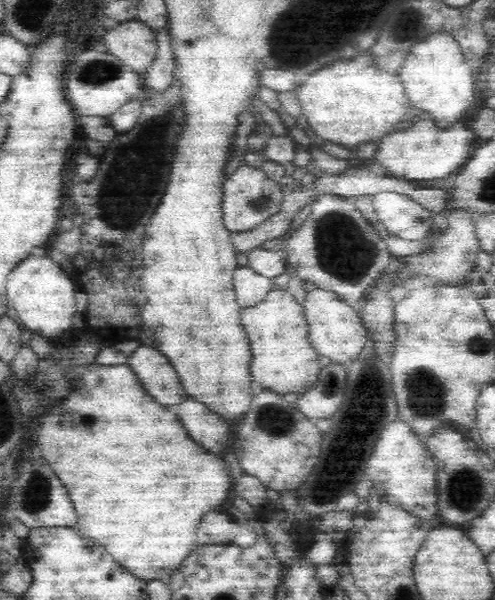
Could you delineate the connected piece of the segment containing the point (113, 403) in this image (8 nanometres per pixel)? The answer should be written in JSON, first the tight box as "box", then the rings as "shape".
{"box":[40,364,233,583],"shape":[[[127,364],[100,366],[82,374],[74,396],[54,408],[44,420],[40,444],[54,477],[66,488],[80,524],[86,526],[86,530],[96,532],[90,534],[92,538],[118,534],[118,538],[94,540],[102,544],[126,572],[144,583],[169,576],[174,566],[177,567],[188,554],[200,516],[206,510],[222,505],[233,490],[220,455],[194,444],[194,440],[184,434],[176,416],[146,394]]]}

